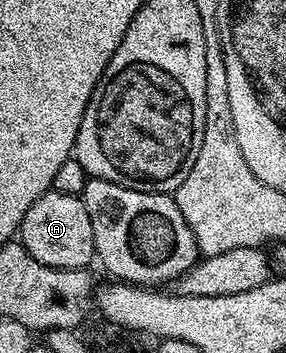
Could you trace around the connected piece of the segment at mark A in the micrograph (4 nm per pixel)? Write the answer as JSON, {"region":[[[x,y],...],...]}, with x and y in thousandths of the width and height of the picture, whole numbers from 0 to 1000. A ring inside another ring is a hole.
{"region":[[[178,538],[136,555],[119,584],[91,595],[91,618],[77,618],[70,632],[63,680],[119,734],[178,759],[304,762],[336,722],[315,606],[283,558]]]}

